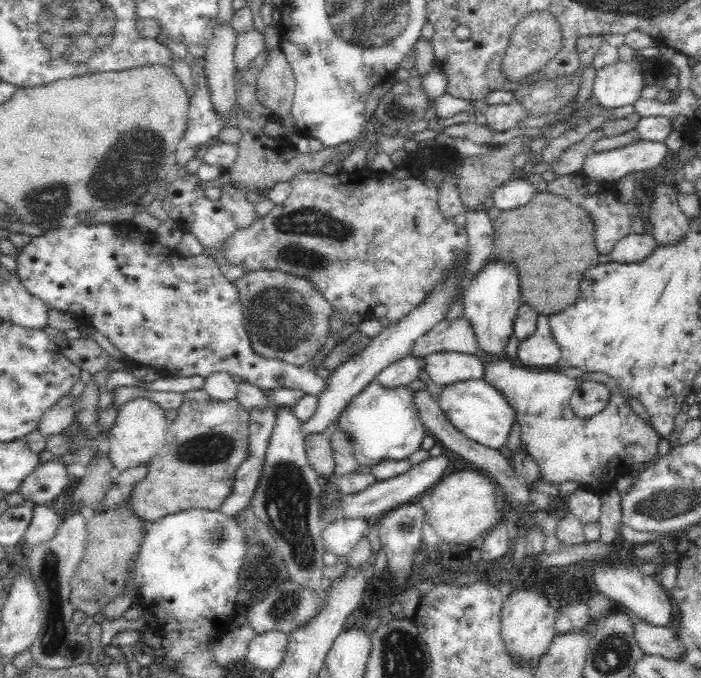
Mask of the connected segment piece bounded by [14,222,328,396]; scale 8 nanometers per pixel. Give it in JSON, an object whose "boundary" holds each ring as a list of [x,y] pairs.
{"boundary":[[[101,222],[101,223],[75,223],[70,228],[62,226],[54,226],[49,228],[45,233],[39,236],[33,236],[30,242],[22,248],[18,248],[18,254],[15,255],[17,273],[28,289],[28,292],[39,298],[49,309],[60,310],[64,312],[74,313],[81,327],[90,326],[96,328],[100,334],[107,336],[112,344],[116,345],[127,356],[127,362],[134,365],[146,365],[156,367],[162,376],[194,376],[200,374],[205,377],[211,372],[226,371],[230,374],[239,374],[243,376],[247,382],[252,383],[263,389],[278,390],[278,388],[297,388],[305,392],[305,394],[313,394],[320,396],[326,388],[328,388],[328,378],[323,378],[318,374],[316,368],[306,368],[304,365],[296,366],[281,360],[274,360],[262,358],[258,356],[252,348],[247,330],[243,321],[243,306],[239,301],[239,294],[234,283],[230,282],[221,271],[218,262],[210,256],[198,254],[198,256],[182,257],[176,254],[174,249],[152,242],[148,244],[145,240],[136,234],[130,228],[130,232],[122,232],[118,230],[115,223]]]}

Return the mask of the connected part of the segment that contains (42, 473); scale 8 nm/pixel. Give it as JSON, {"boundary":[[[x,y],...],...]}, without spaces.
{"boundary":[[[52,458],[32,471],[17,491],[31,504],[50,504],[52,500],[62,495],[62,490],[68,486],[68,482],[69,474],[63,460]]]}

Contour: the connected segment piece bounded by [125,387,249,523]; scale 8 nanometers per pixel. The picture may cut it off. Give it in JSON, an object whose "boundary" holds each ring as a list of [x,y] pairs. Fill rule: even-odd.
{"boundary":[[[203,387],[192,388],[186,392],[183,392],[183,401],[182,404],[177,409],[177,417],[176,419],[167,426],[166,434],[165,434],[165,442],[164,447],[160,452],[156,453],[150,462],[148,463],[148,472],[146,472],[146,476],[136,484],[130,490],[130,495],[125,495],[126,500],[128,500],[130,511],[138,517],[140,520],[144,520],[146,523],[152,523],[164,516],[168,516],[168,514],[176,514],[176,512],[184,512],[189,508],[208,508],[209,510],[219,510],[221,508],[222,502],[226,500],[226,496],[230,494],[230,490],[232,490],[232,482],[234,482],[234,472],[236,472],[236,468],[244,462],[244,458],[246,458],[246,453],[248,453],[248,434],[249,427],[249,413],[246,412],[241,404],[238,402],[238,399],[231,398],[230,400],[218,400],[214,398],[209,398],[206,391]]]}

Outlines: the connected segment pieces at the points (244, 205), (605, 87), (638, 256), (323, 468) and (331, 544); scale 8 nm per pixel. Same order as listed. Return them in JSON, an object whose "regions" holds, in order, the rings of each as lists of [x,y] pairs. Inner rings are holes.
{"regions":[[[[221,173],[220,180],[218,180],[220,182],[218,184],[219,201],[225,209],[232,213],[236,228],[244,228],[258,217],[255,213],[255,204],[246,197],[246,191],[238,189],[233,183],[222,182],[222,176]]],[[[635,59],[632,63],[610,64],[596,71],[592,98],[605,109],[634,105],[644,88],[642,73]]],[[[632,232],[618,240],[609,254],[614,262],[632,264],[647,260],[656,250],[653,236]]],[[[318,432],[305,434],[304,442],[310,467],[321,477],[332,476],[335,463],[326,434]]],[[[364,519],[338,520],[323,527],[323,547],[329,559],[344,559],[356,548],[360,540],[366,538],[369,521]]]]}

